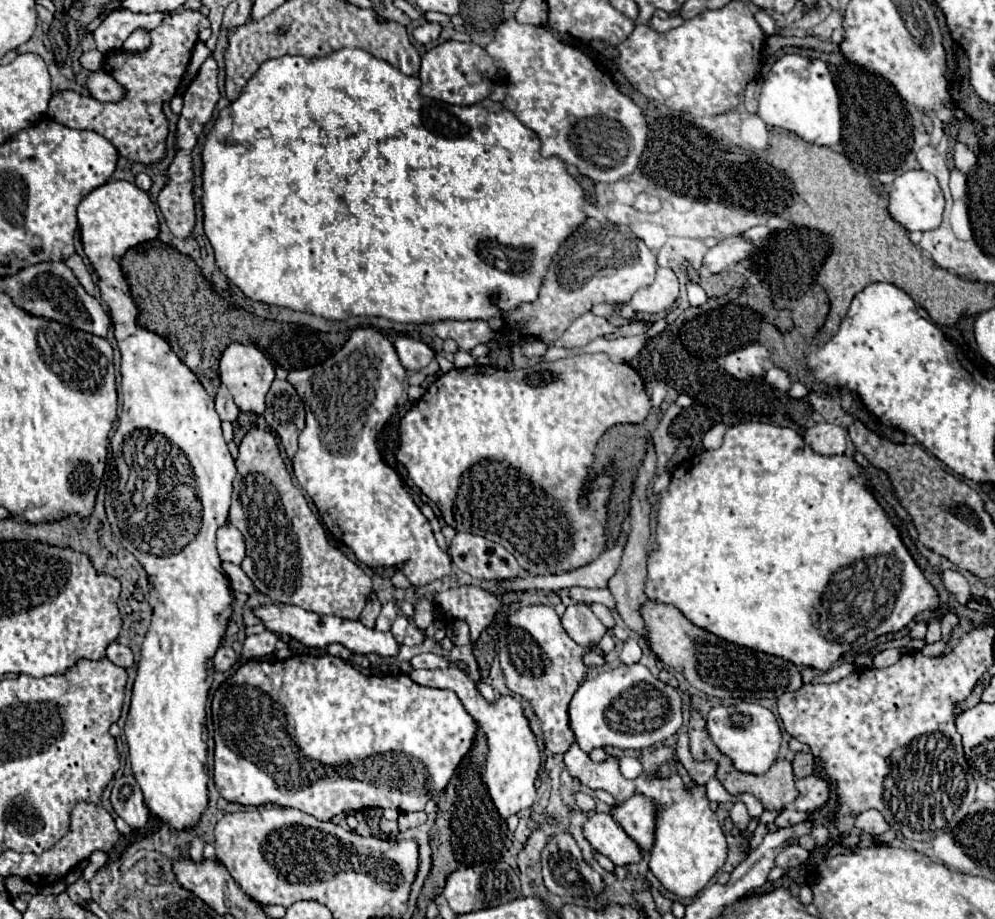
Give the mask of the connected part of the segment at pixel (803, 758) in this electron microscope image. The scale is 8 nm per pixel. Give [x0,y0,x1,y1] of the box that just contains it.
[791,753,815,777]

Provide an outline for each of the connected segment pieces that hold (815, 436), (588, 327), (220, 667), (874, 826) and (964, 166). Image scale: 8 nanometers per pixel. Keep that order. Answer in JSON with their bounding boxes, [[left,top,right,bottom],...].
[[803,423,847,455],[555,313,615,347],[213,647,237,671],[855,809,889,835],[953,143,975,173]]

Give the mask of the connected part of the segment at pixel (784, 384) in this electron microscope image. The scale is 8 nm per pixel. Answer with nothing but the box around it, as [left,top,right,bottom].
[765,367,791,391]

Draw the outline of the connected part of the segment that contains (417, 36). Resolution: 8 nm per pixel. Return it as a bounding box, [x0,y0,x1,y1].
[413,23,441,43]

